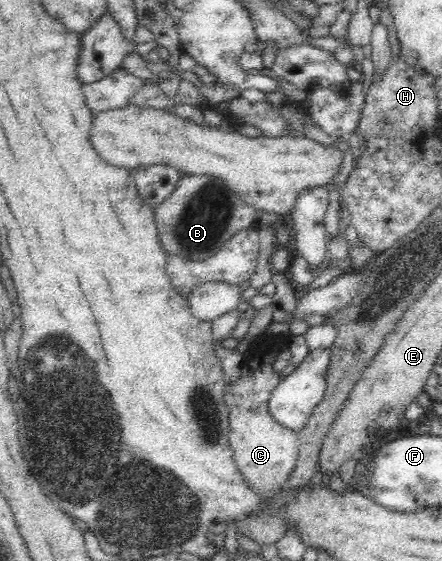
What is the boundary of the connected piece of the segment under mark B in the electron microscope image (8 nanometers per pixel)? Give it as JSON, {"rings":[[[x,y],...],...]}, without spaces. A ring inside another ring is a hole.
{"rings":[[[183,174],[173,192],[154,207],[158,238],[166,255],[182,254],[191,261],[214,255],[239,229],[256,222],[256,208],[230,189],[224,180],[208,174]]]}

